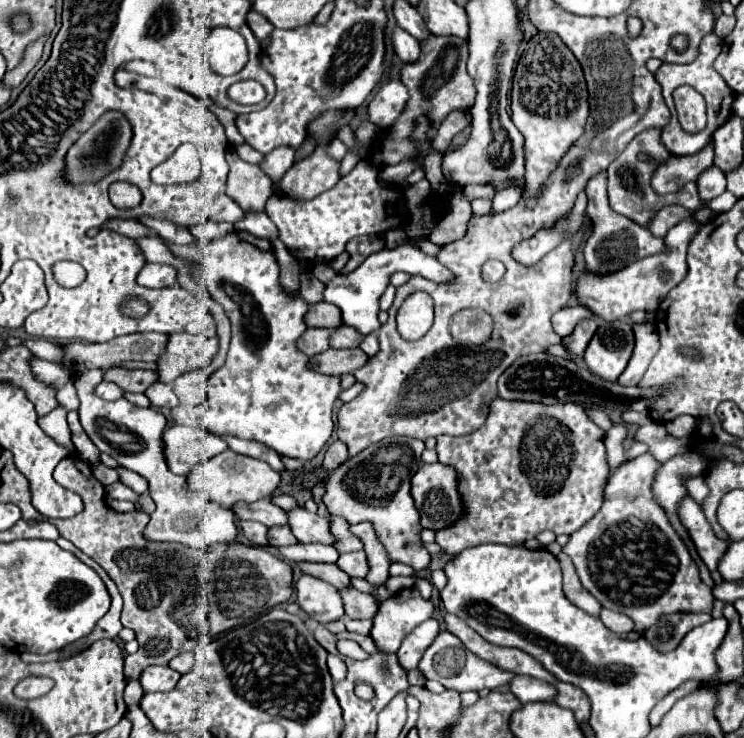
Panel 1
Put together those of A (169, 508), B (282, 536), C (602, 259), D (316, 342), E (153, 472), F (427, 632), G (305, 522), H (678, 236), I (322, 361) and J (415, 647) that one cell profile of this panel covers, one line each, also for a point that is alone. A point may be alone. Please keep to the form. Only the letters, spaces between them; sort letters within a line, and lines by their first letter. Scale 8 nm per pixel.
A E
B
C
D
F J
G
H
I

